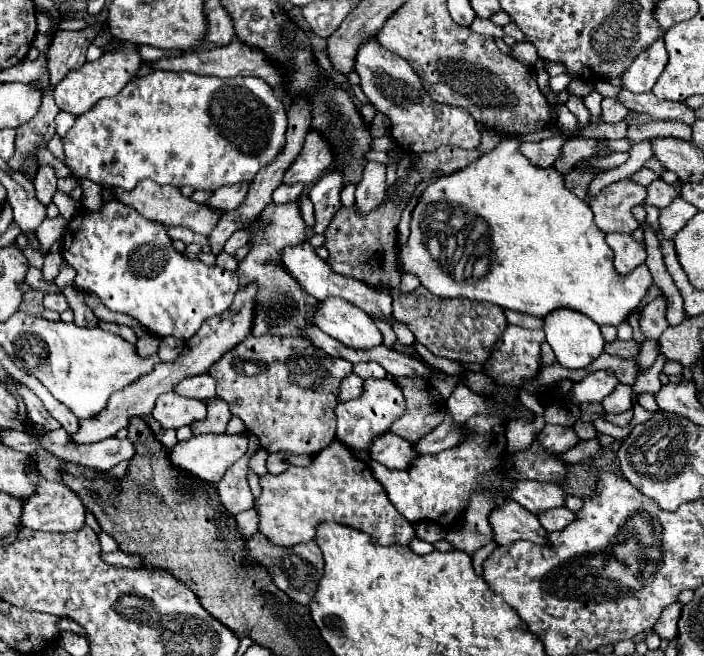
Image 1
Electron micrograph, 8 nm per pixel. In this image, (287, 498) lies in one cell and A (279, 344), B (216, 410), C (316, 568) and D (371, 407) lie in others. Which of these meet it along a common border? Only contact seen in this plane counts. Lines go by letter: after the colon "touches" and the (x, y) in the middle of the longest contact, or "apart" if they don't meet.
A: touches (325, 447)
B: apart
C: touches (283, 545)
D: touches (344, 443)

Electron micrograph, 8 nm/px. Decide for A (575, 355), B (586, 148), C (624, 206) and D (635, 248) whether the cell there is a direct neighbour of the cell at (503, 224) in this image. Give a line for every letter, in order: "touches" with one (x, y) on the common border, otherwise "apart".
A: touches (576, 310)
B: touches (558, 171)
C: touches (593, 218)
D: touches (613, 262)

